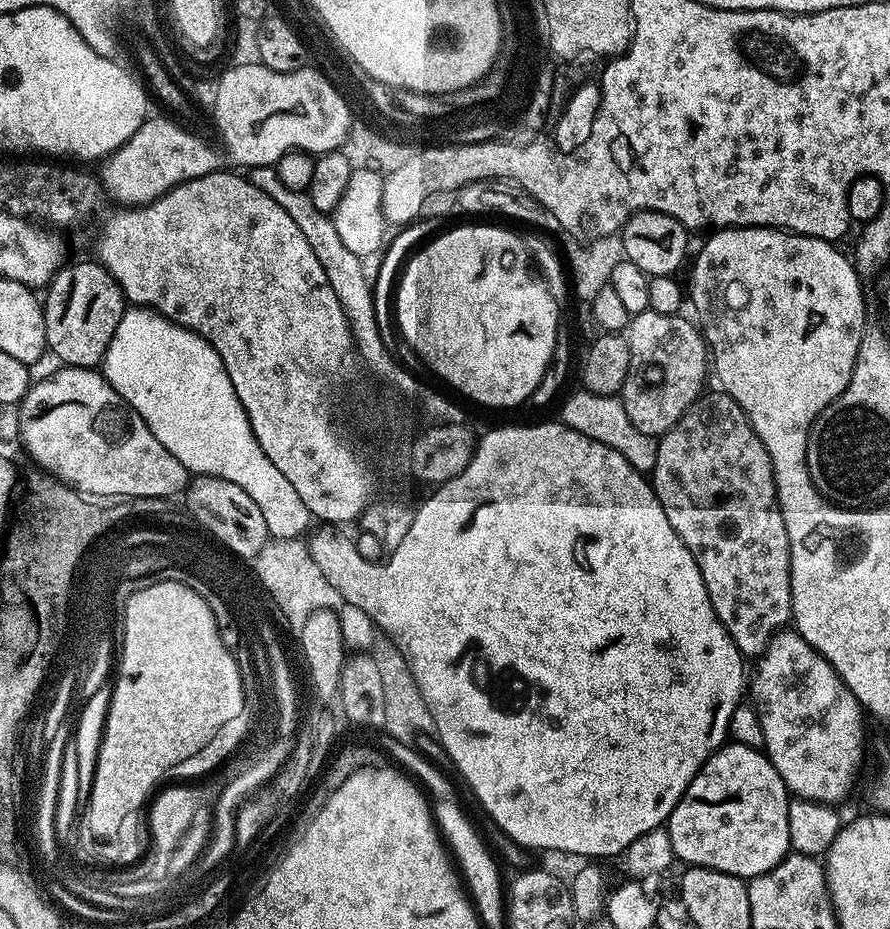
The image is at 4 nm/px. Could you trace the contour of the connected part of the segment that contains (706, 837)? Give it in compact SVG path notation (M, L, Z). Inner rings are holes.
M731 742L725 743L716 749L706 763L701 766L700 773L690 782L690 786L684 791L684 796L674 806L674 810L670 813L666 821L666 829L670 838L670 846L673 847L673 854L677 861L685 860L683 863L688 866L698 868L713 868L719 872L725 872L731 876L739 876L741 878L751 878L753 876L761 876L771 870L774 865L780 863L790 852L790 826L787 824L788 804L790 801L789 788L784 785L783 778L778 774L778 770L768 761L767 755L759 748L751 748L750 746L742 746Z

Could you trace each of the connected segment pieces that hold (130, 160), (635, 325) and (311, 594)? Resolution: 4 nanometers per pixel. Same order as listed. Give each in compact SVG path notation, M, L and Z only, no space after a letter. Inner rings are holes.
M155 116L138 126L136 133L117 152L103 161L103 183L107 187L109 184L116 188L116 196L120 202L130 206L148 204L159 198L163 192L177 188L185 180L205 176L214 170L212 148L202 137L187 132L182 125L175 124L164 116Z
M651 310L629 319L626 335L630 346L630 370L622 389L622 401L626 414L642 434L655 438L663 436L686 415L688 407L695 404L705 391L704 379L710 376L710 348L701 329L693 321L692 324L684 314L671 316Z
M301 539L269 541L264 548L253 559L254 572L260 580L263 588L268 592L281 614L294 630L299 630L305 624L305 620L310 614L319 609L339 609L343 604L337 588L330 584L329 579L322 572L321 567L314 562L309 545Z

